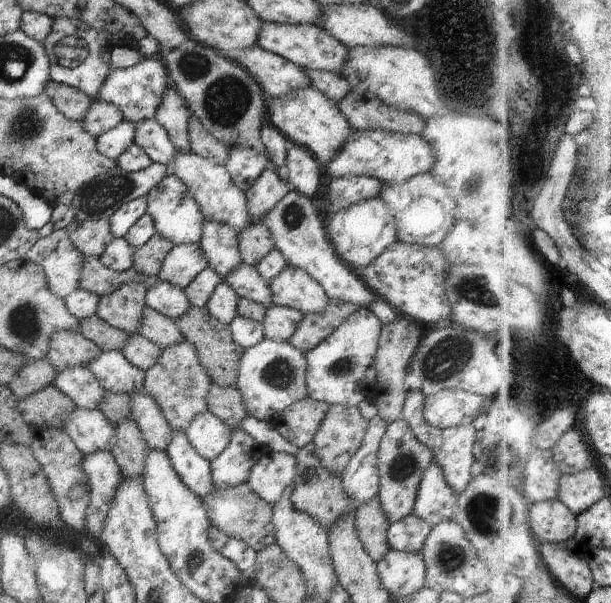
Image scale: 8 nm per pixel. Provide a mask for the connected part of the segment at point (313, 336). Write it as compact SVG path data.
M329 298L328 305L317 313L308 313L302 317L297 329L288 339L289 343L306 353L313 346L319 345L345 318L348 318L358 305L345 300Z

